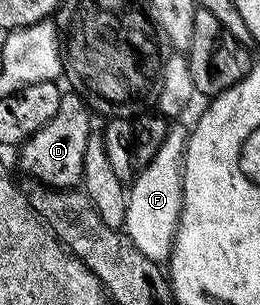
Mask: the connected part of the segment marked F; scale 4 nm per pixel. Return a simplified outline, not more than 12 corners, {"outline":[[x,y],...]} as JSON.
{"outline":[[168,128],[134,174],[123,229],[141,255],[171,256],[189,129]]}

